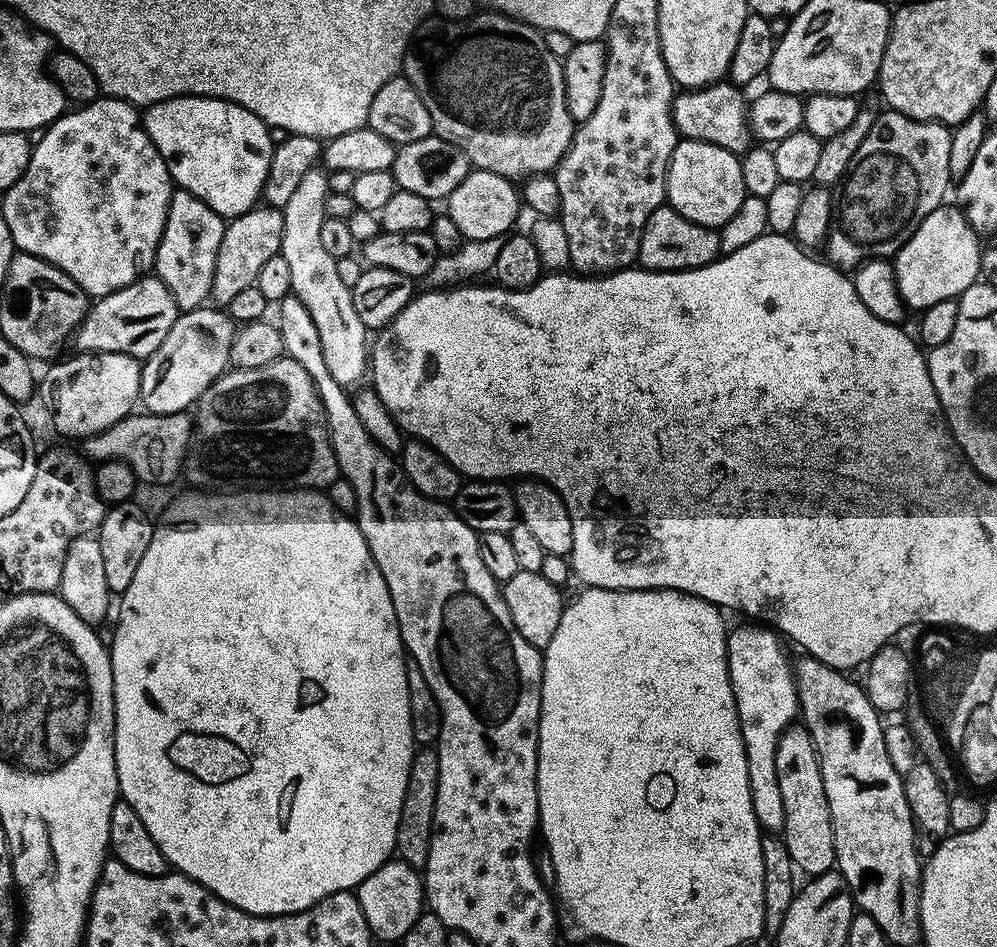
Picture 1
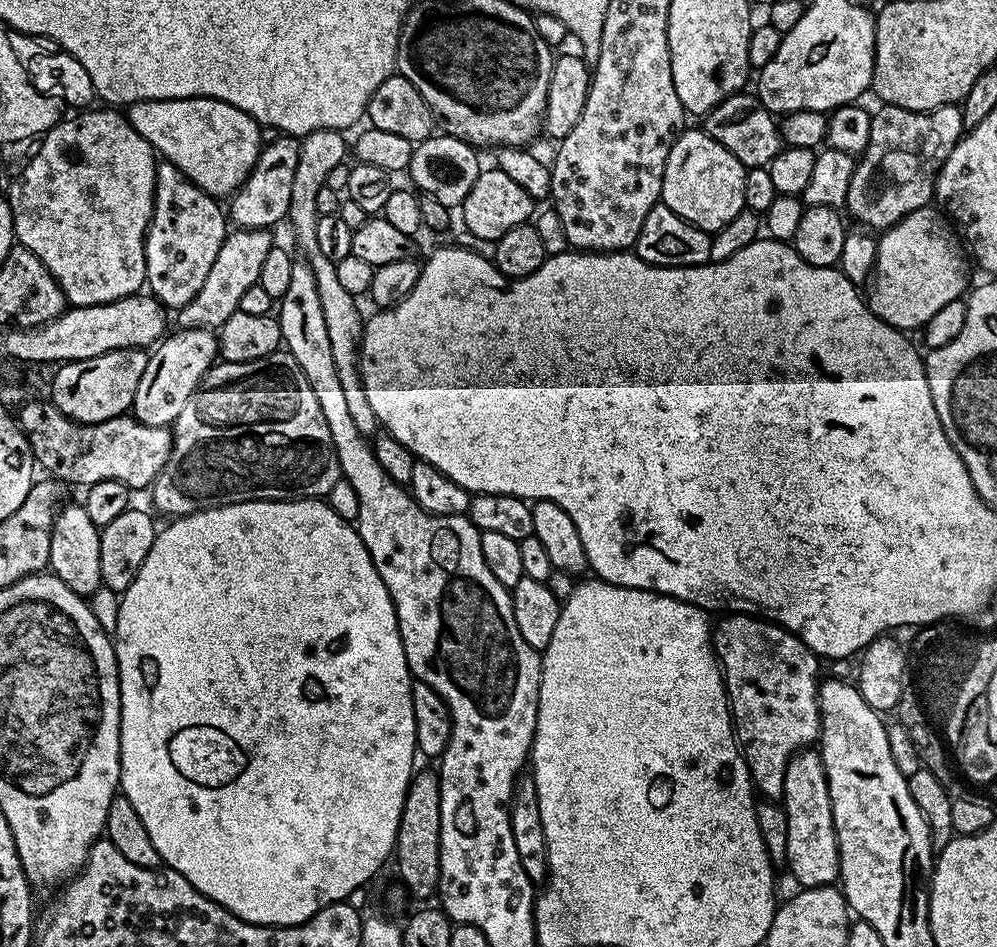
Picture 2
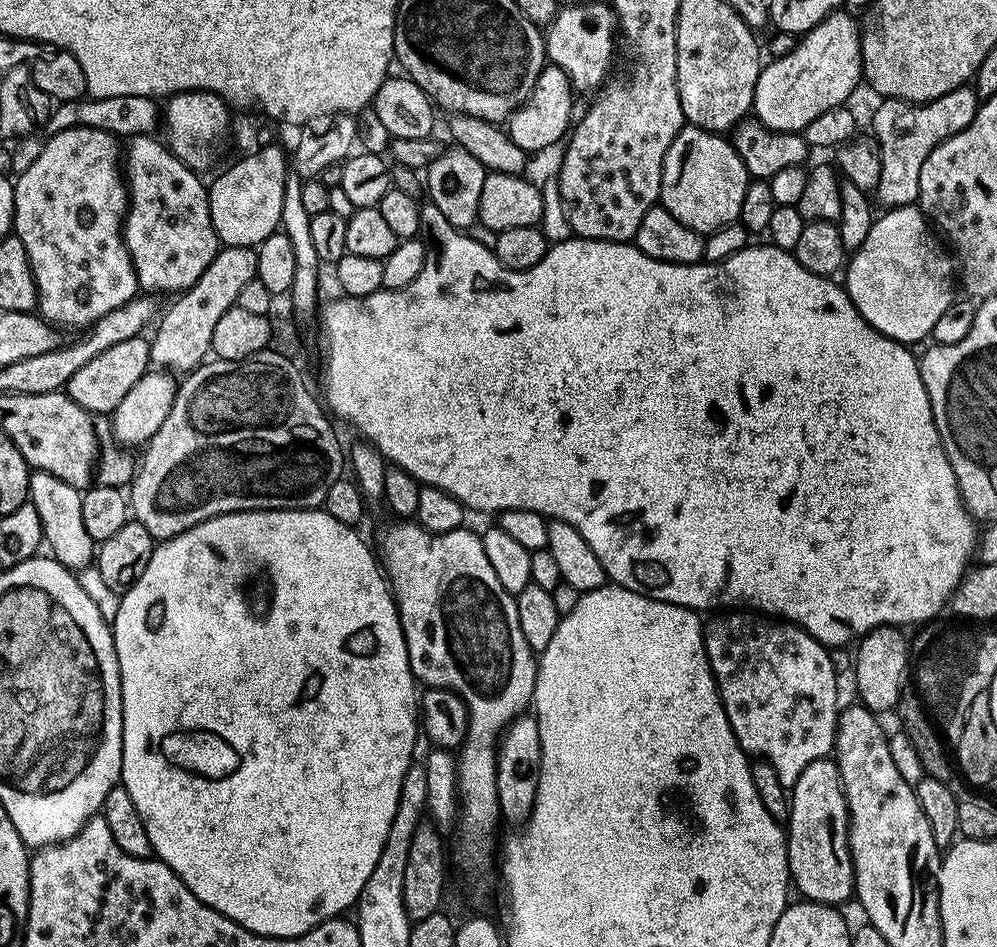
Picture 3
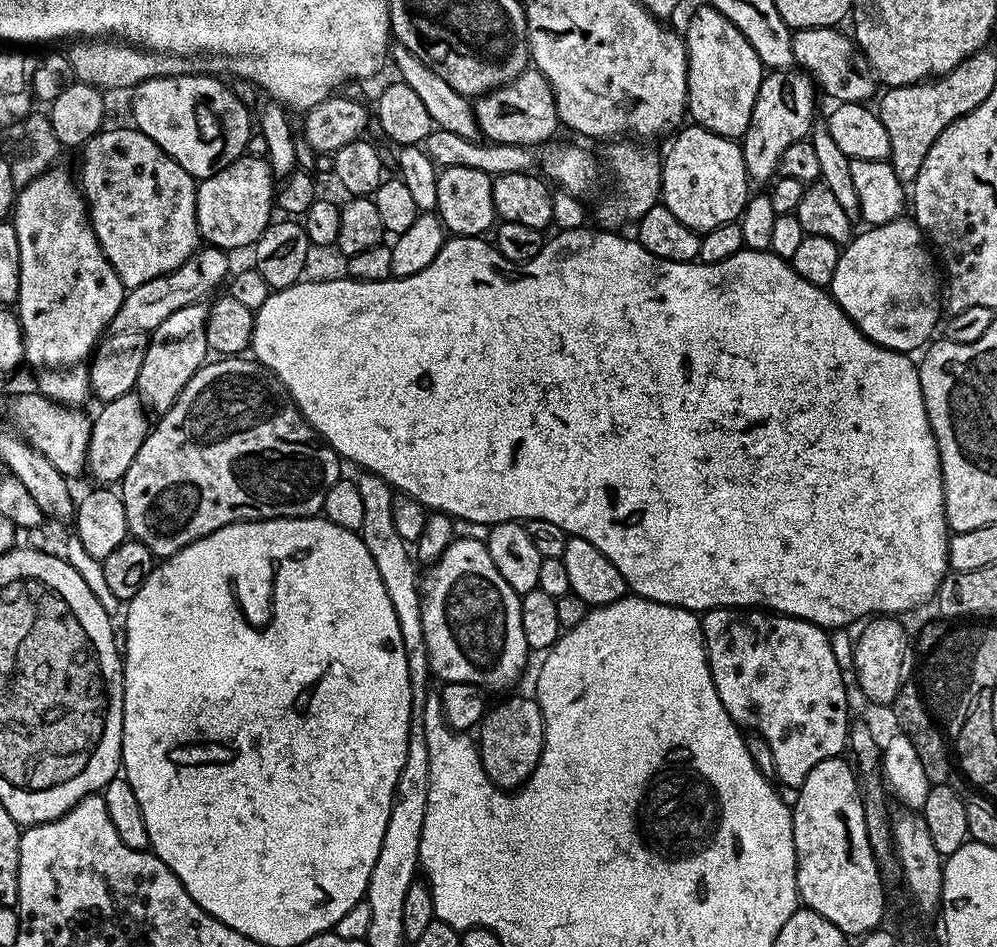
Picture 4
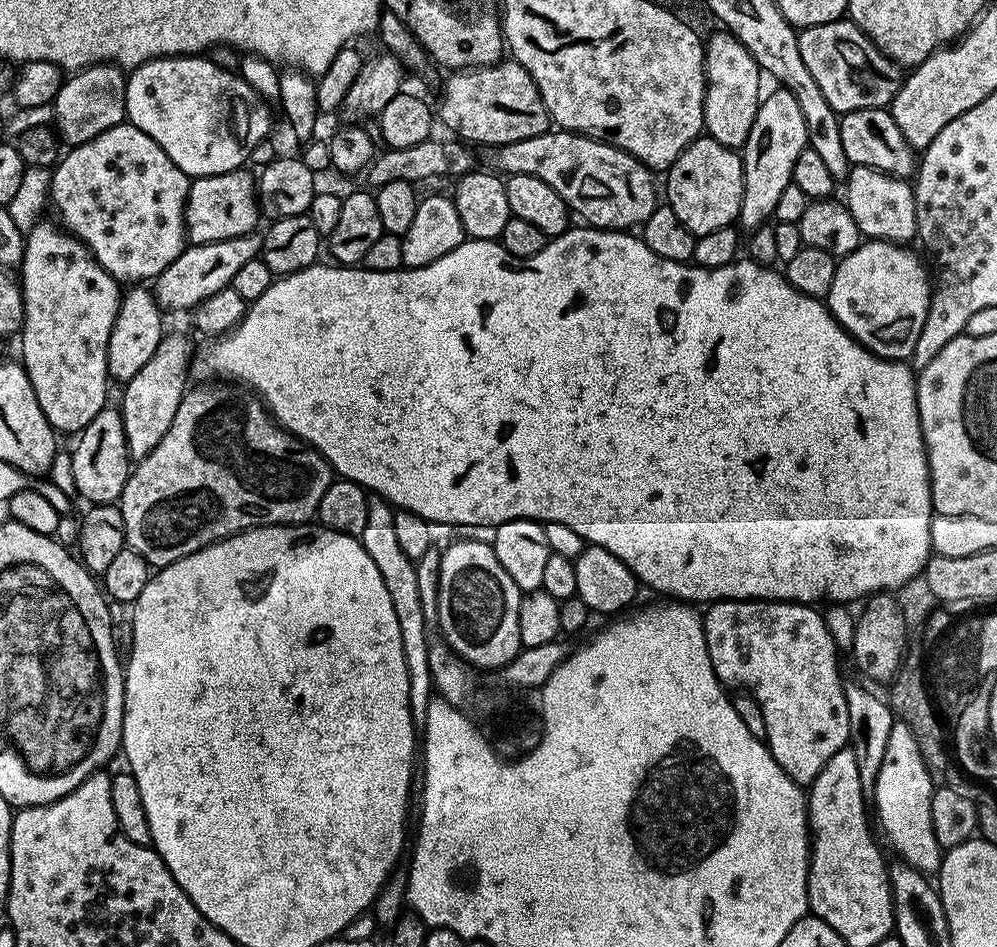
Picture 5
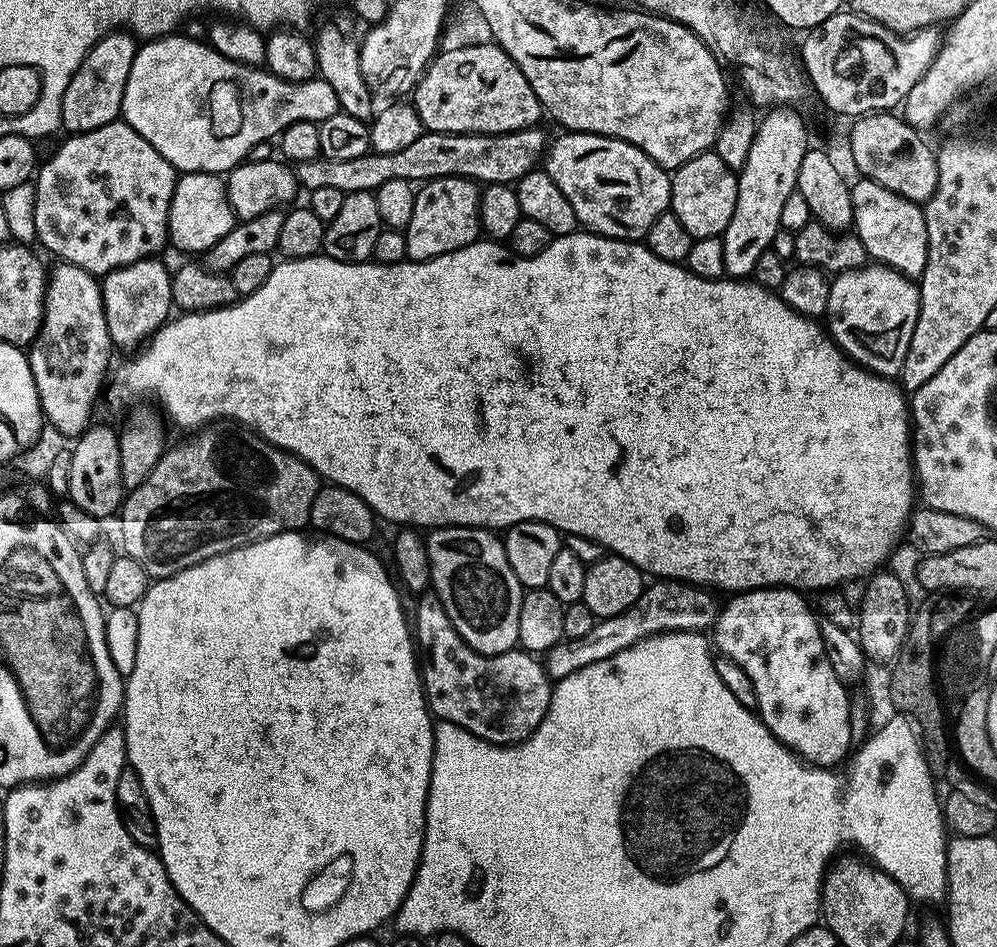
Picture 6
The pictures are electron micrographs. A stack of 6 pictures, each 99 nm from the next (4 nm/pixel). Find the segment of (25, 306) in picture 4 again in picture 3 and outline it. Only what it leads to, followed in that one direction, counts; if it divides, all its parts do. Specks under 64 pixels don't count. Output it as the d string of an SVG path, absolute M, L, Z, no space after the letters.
M77 126L48 136L30 168L15 177L16 223L14 235L20 239L32 267L36 302L43 319L57 329L87 329L110 310L118 310L138 295L136 271L124 245L122 225L128 211L128 189L122 175L122 144L106 130Z

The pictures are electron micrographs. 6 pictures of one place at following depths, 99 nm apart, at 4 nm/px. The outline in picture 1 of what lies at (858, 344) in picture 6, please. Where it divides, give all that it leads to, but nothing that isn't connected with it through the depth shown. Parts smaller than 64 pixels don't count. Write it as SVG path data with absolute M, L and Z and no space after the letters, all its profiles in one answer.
M941 206L935 208L930 214L926 214L926 218L922 218L922 222L914 230L914 234L910 234L910 238L895 254L896 285L901 298L909 309L923 310L934 306L934 302L957 299L971 284L977 283L978 277L981 275L981 237L972 229L970 222L959 207L948 207Z

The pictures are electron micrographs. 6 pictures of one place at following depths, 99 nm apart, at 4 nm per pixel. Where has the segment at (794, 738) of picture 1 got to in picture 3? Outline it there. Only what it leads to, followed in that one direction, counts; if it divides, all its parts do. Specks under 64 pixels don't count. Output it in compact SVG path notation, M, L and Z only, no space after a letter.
M825 758L810 762L810 766L806 766L806 770L802 770L798 782L794 782L794 786L790 789L790 807L788 809L788 819L786 821L786 835L788 837L788 875L791 883L801 893L799 894L805 900L812 900L815 904L830 904L833 906L843 905L843 900L852 900L856 879L854 878L854 866L852 865L852 848L848 844L848 803L844 797L844 783L840 777L840 768L837 766L835 759Z

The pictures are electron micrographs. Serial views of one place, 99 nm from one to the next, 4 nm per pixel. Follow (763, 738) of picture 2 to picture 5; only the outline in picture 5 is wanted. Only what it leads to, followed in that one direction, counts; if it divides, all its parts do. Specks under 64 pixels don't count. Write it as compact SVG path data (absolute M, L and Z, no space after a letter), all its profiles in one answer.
M718 600L709 603L707 608L708 612L703 613L704 633L706 634L706 650L710 654L714 674L725 686L741 684L738 686L757 700L762 716L765 718L765 741L772 752L772 757L778 762L778 766L782 766L784 773L793 782L801 786L810 786L814 778L822 774L822 766L826 766L826 762L830 762L830 758L834 758L834 754L838 754L838 750L842 750L849 743L848 731L850 730L850 718L846 714L845 681L840 680L840 664L836 661L838 649L826 630L823 615L815 607L806 604L789 604L786 600Z

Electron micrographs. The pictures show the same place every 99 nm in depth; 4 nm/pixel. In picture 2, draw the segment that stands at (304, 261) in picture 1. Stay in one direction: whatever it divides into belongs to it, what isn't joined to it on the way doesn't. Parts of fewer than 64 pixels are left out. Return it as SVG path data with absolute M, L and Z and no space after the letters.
M335 128L314 130L309 136L300 140L298 154L298 170L294 170L294 187L290 194L287 223L292 223L292 232L296 235L296 244L304 251L303 259L313 271L317 283L319 301L322 302L322 313L326 320L327 337L330 338L330 349L334 358L334 367L342 384L343 396L347 401L347 409L354 425L365 438L375 437L378 431L378 421L374 409L370 407L370 398L366 398L364 383L360 377L360 337L364 330L365 321L360 320L360 308L357 297L352 296L338 282L336 261L326 258L322 250L318 250L318 190L325 186L326 177L334 166L345 163L343 131Z

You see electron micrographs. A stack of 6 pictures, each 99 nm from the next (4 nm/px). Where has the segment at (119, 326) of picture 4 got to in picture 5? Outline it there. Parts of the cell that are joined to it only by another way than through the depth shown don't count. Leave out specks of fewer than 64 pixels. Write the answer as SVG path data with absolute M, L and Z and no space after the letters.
M247 232L238 238L226 238L205 244L189 243L182 250L182 254L178 254L178 258L174 258L174 262L170 262L170 266L166 266L166 270L162 270L162 274L156 276L156 302L161 309L168 311L169 308L172 312L180 312L183 308L194 309L198 302L210 298L210 294L218 294L218 290L229 287L239 268L246 266L246 262L257 259L261 252L262 240L256 232Z

